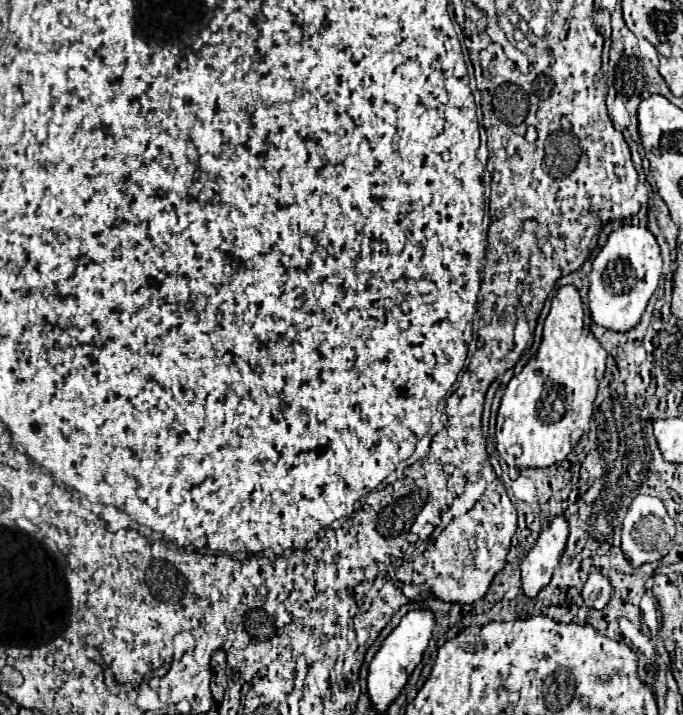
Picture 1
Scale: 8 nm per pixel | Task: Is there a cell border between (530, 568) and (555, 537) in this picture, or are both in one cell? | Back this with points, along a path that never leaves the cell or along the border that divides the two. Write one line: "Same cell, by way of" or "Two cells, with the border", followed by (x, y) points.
Same cell, by way of (547, 554)

